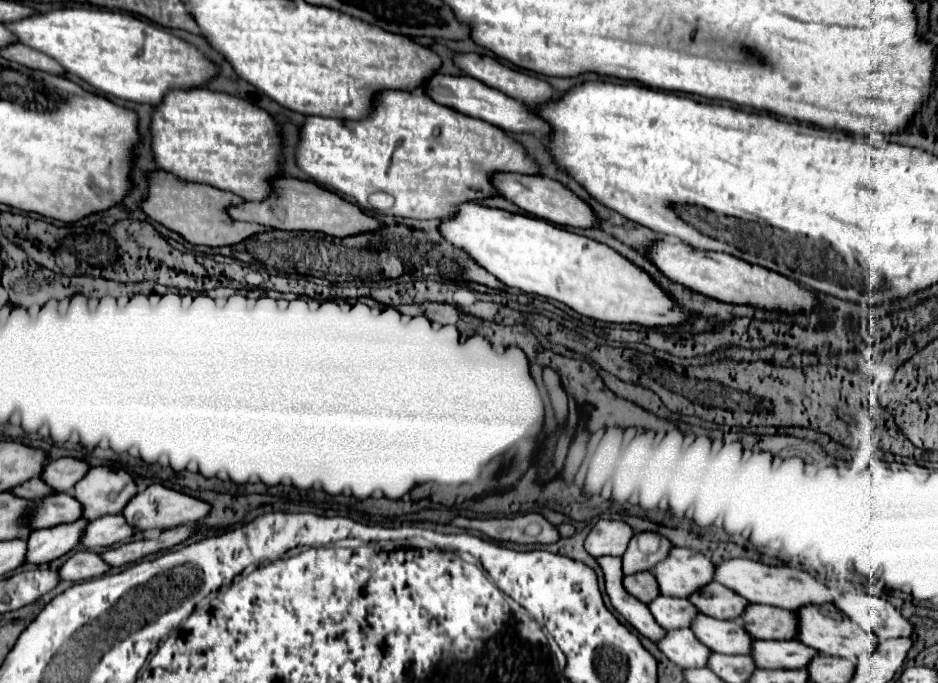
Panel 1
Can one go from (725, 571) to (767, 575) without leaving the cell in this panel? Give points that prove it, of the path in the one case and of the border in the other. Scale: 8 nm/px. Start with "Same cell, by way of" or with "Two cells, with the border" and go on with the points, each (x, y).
Same cell, by way of (747, 573)

